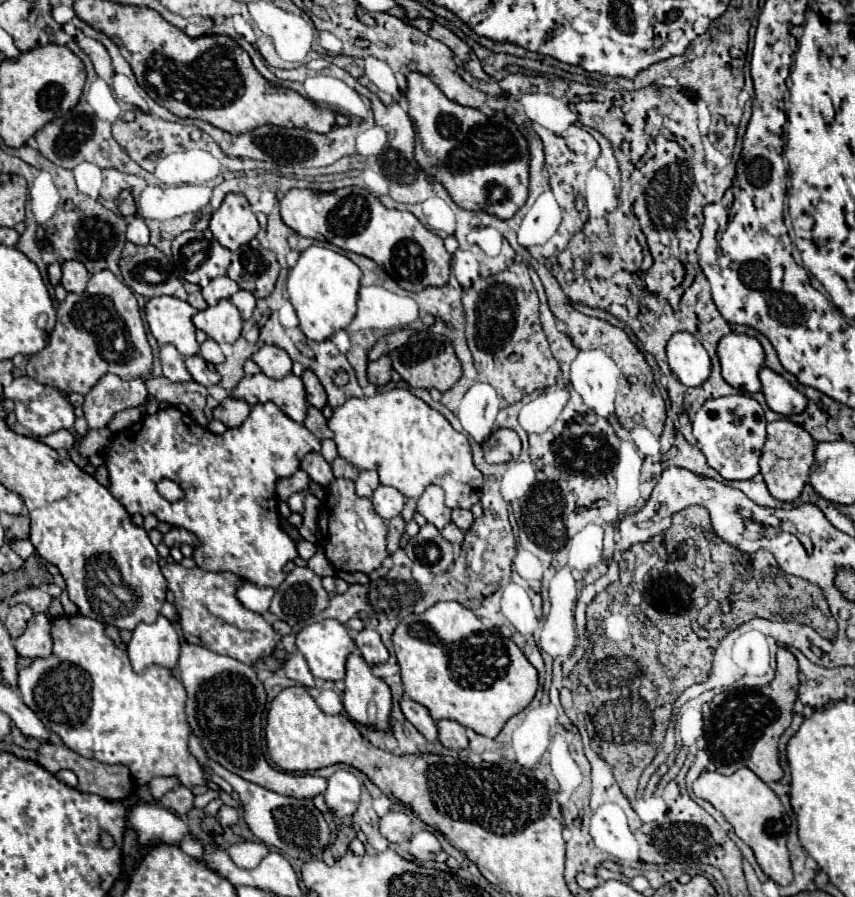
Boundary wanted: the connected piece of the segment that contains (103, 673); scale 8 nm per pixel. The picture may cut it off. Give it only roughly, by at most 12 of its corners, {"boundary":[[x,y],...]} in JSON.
{"boundary":[[85,615],[19,671],[75,753],[205,785],[185,687]]}

